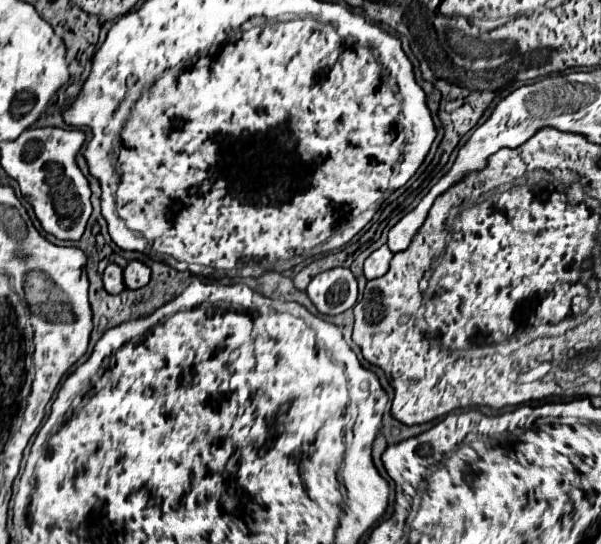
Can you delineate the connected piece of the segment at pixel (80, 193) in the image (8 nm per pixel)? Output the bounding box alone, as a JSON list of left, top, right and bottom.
[1,127,91,241]

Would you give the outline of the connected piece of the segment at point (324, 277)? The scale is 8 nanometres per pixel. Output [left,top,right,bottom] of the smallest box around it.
[307,267,357,315]

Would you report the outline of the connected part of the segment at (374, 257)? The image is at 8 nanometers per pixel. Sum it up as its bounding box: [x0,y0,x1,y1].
[363,245,393,279]

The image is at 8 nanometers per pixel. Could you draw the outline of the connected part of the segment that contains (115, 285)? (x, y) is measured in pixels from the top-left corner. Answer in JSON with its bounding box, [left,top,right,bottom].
[103,263,125,295]

